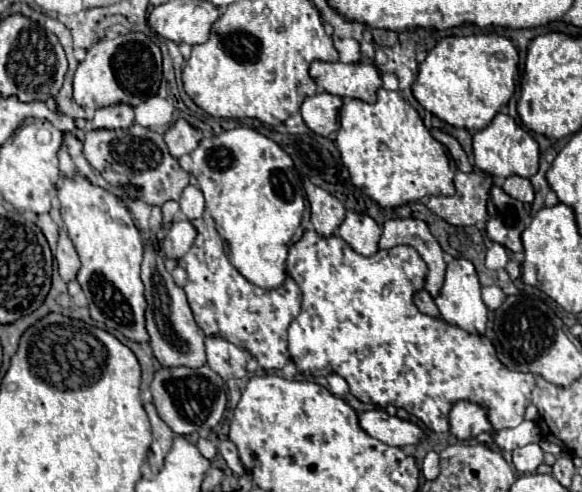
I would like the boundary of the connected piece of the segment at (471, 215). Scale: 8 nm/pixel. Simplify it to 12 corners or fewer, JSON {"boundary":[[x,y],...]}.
{"boundary":[[456,172],[454,196],[428,208],[454,226],[486,222],[494,178]]}

